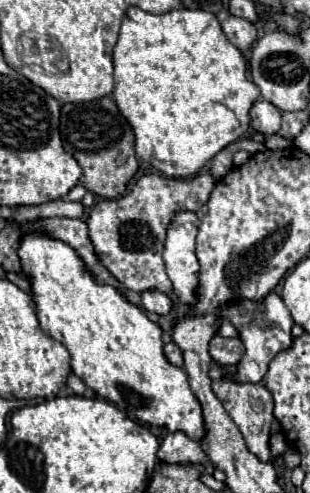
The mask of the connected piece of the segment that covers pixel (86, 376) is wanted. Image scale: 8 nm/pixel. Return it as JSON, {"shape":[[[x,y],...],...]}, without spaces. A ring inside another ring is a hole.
{"shape":[[[31,232],[21,238],[17,254],[21,258],[25,274],[31,278],[29,282],[33,286],[33,300],[37,304],[39,324],[47,336],[61,342],[69,350],[73,372],[101,398],[117,404],[117,408],[123,408],[127,416],[133,416],[135,420],[151,426],[159,426],[159,422],[163,422],[169,432],[181,430],[191,440],[203,440],[203,436],[207,434],[203,408],[197,396],[191,392],[187,372],[183,368],[173,366],[165,358],[161,334],[155,332],[161,330],[159,324],[149,320],[139,306],[123,298],[113,286],[99,286],[95,278],[89,272],[85,272],[85,266],[75,254],[75,250],[61,240],[53,240],[41,232]],[[151,411],[154,411],[156,416],[151,416]]]}

